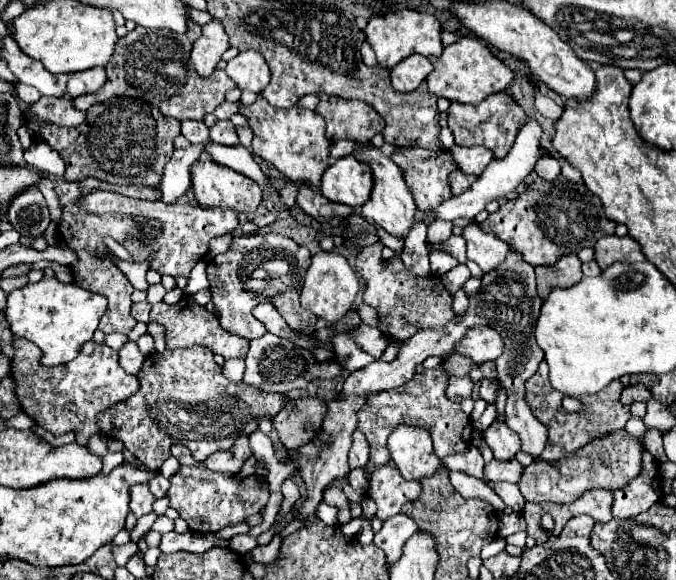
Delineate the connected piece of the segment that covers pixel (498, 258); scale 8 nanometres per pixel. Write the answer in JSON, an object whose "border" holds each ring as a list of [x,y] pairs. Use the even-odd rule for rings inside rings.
{"border":[[[471,225],[463,229],[463,237],[467,239],[467,257],[475,261],[483,273],[491,273],[497,269],[509,255],[509,245],[495,235],[487,235],[479,229],[479,225]]]}

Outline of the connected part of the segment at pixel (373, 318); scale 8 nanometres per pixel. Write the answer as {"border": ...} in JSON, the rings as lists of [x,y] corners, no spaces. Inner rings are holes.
{"border":[[[361,303],[359,309],[357,309],[357,313],[359,313],[359,317],[361,317],[363,323],[367,323],[367,325],[377,325],[377,311],[375,311],[373,307],[369,307],[367,303]]]}

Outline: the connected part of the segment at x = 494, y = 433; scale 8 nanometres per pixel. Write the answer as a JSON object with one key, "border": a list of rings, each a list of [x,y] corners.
{"border":[[[491,423],[485,433],[483,433],[483,439],[487,441],[487,445],[491,447],[495,459],[499,461],[507,461],[507,459],[513,459],[517,455],[517,451],[521,449],[521,439],[515,431],[511,431],[505,423]]]}

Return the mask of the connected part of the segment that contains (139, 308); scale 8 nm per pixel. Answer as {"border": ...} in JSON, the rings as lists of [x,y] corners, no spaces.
{"border":[[[143,301],[143,303],[133,303],[131,315],[133,315],[137,321],[147,323],[147,321],[149,321],[149,311],[151,311],[151,305],[149,305],[147,301]]]}

